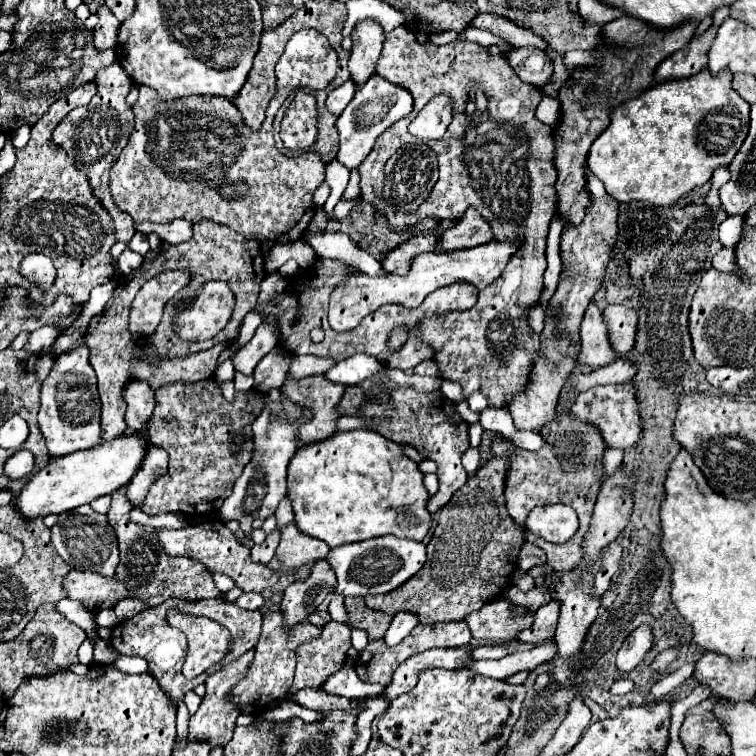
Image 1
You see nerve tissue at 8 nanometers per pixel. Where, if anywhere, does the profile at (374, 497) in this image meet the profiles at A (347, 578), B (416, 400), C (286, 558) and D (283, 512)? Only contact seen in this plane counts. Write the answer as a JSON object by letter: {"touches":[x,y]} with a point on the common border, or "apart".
{"A":{"touches":[376,537]},"B":{"touches":[387,437]},"C":{"touches":[311,536]},"D":{"touches":[291,507]}}

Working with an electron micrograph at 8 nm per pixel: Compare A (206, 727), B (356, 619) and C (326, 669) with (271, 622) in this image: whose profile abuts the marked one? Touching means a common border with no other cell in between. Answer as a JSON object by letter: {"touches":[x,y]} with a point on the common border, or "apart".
{"A":{"touches":[239,681]},"B":"apart","C":{"touches":[296,657]}}

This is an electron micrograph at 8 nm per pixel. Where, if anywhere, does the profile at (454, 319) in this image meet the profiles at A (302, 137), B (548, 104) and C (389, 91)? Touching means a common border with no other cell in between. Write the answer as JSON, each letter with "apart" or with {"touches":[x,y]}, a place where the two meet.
{"A":"apart","B":{"touches":[536,109]},"C":{"touches":[394,121]}}

